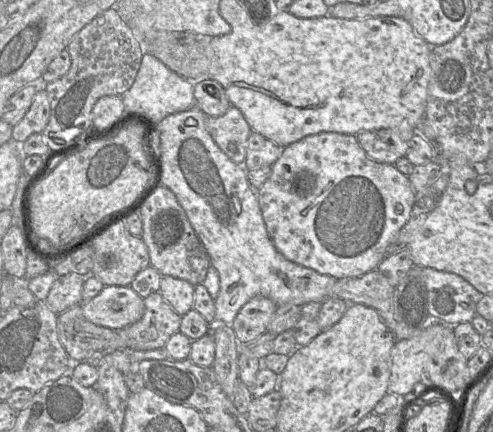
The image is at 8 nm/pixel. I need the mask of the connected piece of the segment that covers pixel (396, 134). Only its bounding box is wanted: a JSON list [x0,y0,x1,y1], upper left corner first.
[356,124,415,164]

